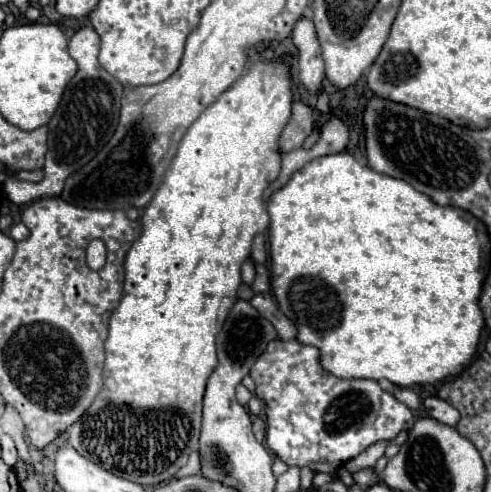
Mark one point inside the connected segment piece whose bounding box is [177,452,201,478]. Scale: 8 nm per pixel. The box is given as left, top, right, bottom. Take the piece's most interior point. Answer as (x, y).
(192, 467)

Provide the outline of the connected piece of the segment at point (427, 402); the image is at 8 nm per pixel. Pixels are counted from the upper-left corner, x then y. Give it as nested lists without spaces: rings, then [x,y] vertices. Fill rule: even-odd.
[[[437,396],[425,398],[423,406],[425,406],[425,410],[429,412],[431,418],[435,418],[435,420],[447,424],[447,426],[455,426],[459,422],[459,412],[451,404],[447,404],[445,400],[441,400]]]

